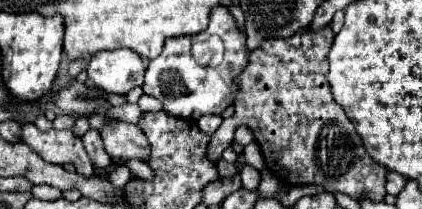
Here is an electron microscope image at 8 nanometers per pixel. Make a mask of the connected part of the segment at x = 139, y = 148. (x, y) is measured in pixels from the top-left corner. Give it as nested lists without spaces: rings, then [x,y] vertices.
[[[114,119],[106,121],[106,125],[100,129],[104,149],[112,157],[136,157],[140,161],[146,161],[150,149],[144,133],[138,125]]]

